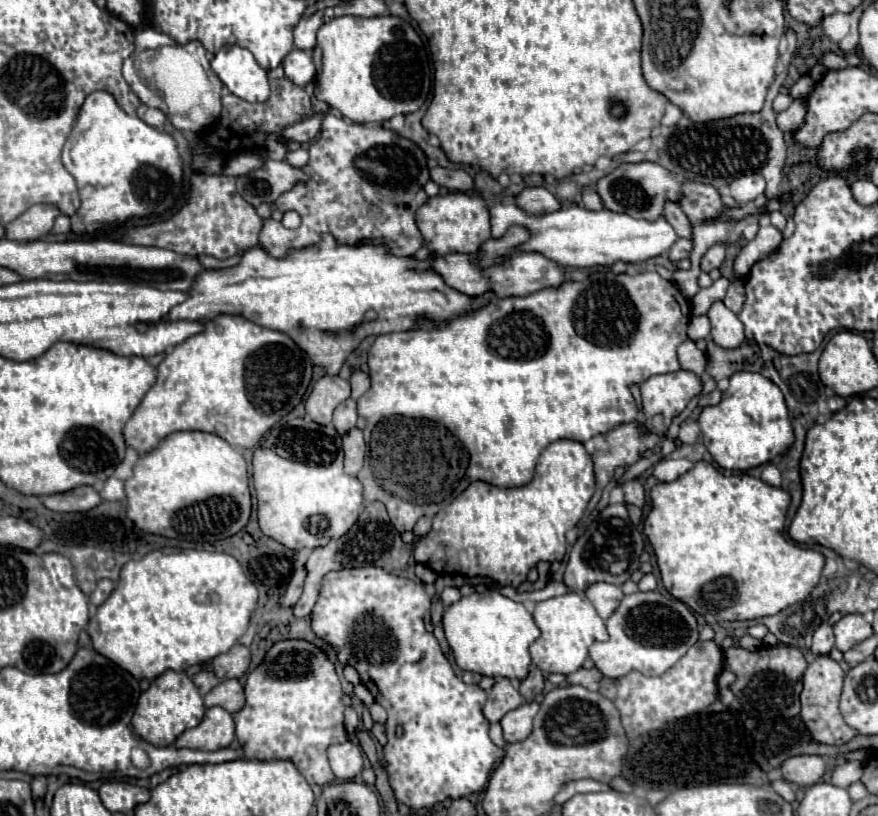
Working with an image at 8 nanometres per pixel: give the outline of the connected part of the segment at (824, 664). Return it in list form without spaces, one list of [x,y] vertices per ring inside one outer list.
[[[829,655],[815,657],[815,661],[807,667],[807,671],[803,675],[801,719],[817,743],[843,745],[857,735],[857,731],[853,727],[849,727],[839,713],[839,695],[841,695],[841,687],[843,687],[843,677],[845,677],[843,669]]]

